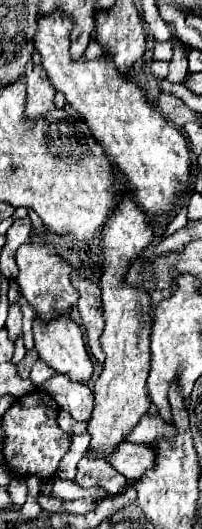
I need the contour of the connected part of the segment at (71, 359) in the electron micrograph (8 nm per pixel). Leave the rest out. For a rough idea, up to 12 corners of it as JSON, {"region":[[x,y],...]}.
{"region":[[71,316],[35,318],[35,350],[75,382],[93,364]]}

